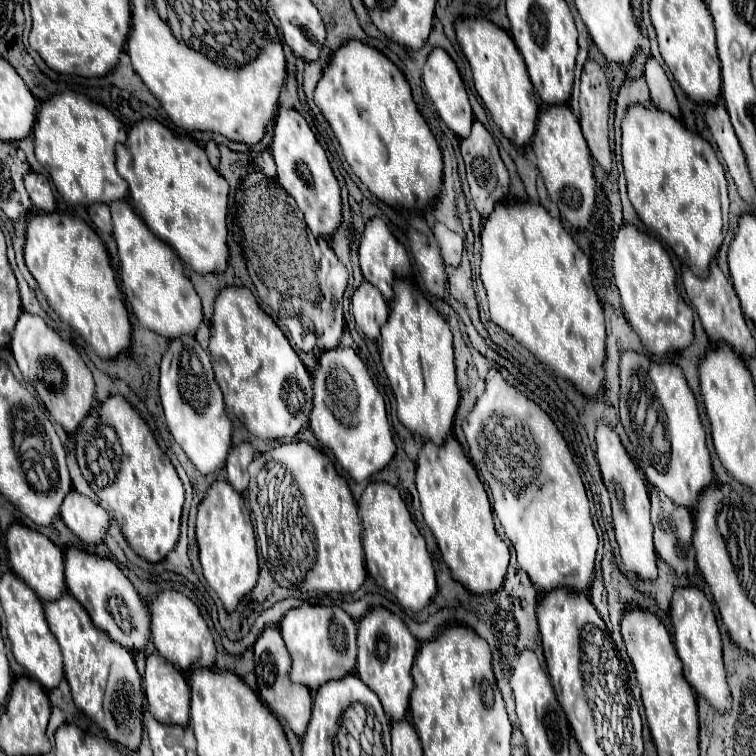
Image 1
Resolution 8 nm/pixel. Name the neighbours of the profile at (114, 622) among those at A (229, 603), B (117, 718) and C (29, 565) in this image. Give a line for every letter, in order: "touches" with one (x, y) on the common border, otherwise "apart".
A: apart
B: touches (95, 627)
C: touches (63, 571)

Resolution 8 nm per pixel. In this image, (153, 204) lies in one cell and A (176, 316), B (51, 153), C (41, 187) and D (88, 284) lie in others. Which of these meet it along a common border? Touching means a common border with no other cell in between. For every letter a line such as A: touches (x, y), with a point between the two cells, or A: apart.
A: touches (156, 235)
B: touches (115, 164)
C: apart
D: apart

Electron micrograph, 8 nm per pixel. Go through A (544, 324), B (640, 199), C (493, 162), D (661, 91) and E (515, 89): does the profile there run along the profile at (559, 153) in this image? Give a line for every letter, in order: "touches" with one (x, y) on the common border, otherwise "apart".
A: touches (563, 221)
B: apart
C: apart
D: apart
E: touches (535, 126)

